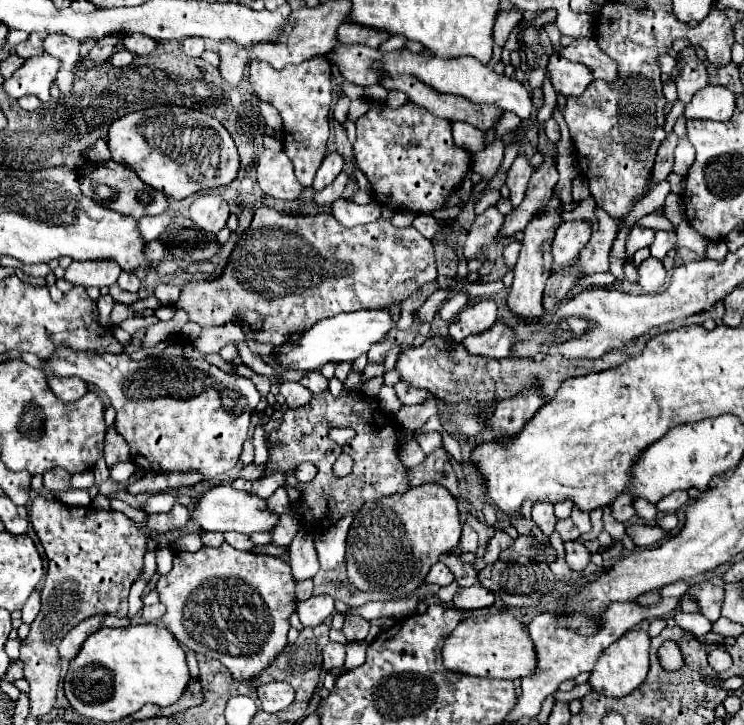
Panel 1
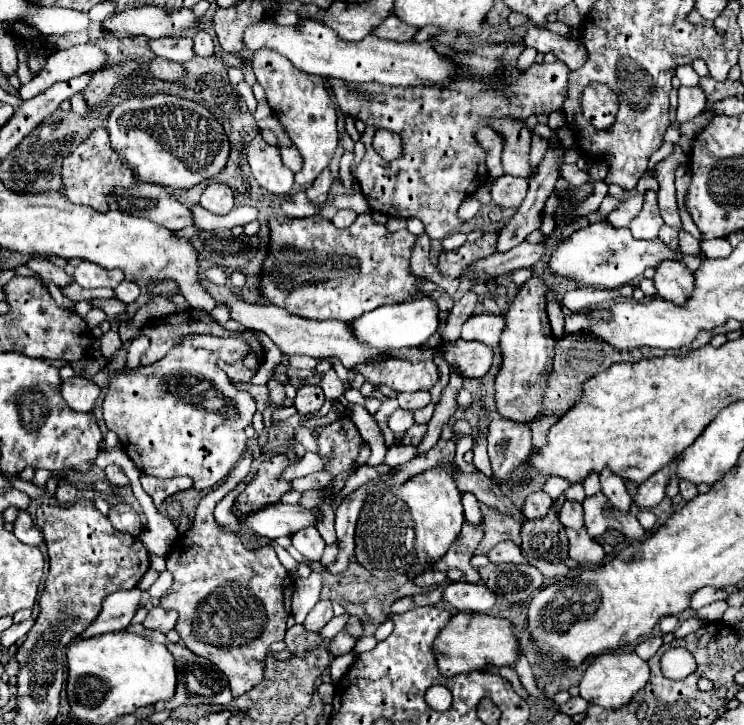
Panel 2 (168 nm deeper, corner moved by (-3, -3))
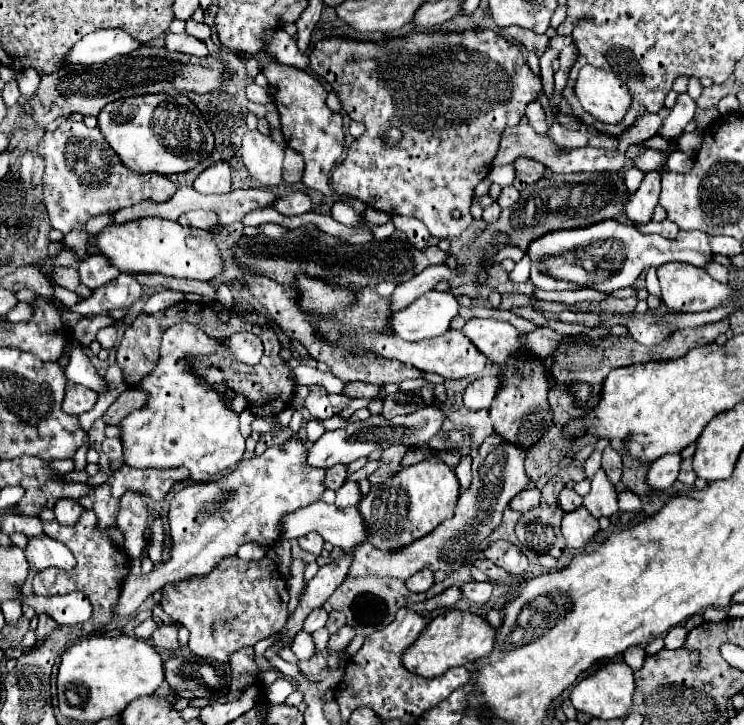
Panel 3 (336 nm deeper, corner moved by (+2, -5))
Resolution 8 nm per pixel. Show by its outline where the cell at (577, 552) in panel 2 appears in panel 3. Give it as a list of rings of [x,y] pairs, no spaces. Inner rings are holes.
[[[583,506],[563,516],[561,532],[567,540],[567,548],[571,550],[579,550],[579,552],[585,550],[585,544],[597,534],[597,530],[599,530],[599,520],[591,516]]]

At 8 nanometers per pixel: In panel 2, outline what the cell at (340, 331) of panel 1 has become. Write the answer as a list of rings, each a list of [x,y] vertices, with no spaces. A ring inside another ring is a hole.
[[[430,298],[422,300],[410,300],[404,304],[392,304],[392,306],[380,306],[372,312],[366,312],[364,316],[350,322],[352,336],[360,340],[360,344],[368,344],[370,348],[384,350],[384,348],[414,348],[424,344],[438,328],[438,306]]]

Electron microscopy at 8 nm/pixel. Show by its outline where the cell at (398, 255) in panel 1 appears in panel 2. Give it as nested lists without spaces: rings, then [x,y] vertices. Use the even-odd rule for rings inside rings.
[[[320,214],[312,218],[284,218],[274,216],[268,220],[270,226],[270,244],[268,254],[264,258],[262,274],[260,274],[260,296],[276,304],[294,316],[304,316],[306,320],[354,320],[378,306],[384,304],[400,304],[424,296],[432,296],[436,284],[430,280],[422,280],[410,270],[410,256],[416,244],[416,236],[408,230],[390,232],[384,224],[376,224],[370,214],[362,214],[356,222],[340,230],[330,220]]]

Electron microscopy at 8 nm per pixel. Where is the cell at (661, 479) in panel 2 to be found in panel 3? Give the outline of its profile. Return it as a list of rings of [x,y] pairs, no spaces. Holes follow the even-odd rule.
[[[667,454],[659,460],[655,460],[649,468],[649,486],[653,490],[669,488],[677,480],[681,460],[683,460],[681,454]]]

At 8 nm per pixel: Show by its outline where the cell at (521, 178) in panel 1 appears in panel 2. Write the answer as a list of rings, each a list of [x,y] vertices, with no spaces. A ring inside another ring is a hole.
[[[532,136],[532,152],[530,152],[530,160],[532,160],[532,174],[538,170],[538,164],[542,162],[544,154],[548,150],[548,140]]]

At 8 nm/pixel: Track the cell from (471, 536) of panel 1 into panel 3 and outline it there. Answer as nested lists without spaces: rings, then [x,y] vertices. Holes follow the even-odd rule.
[[[471,456],[461,458],[461,462],[455,468],[455,474],[457,474],[459,482],[461,482],[461,488],[467,488],[469,482],[471,482]]]

